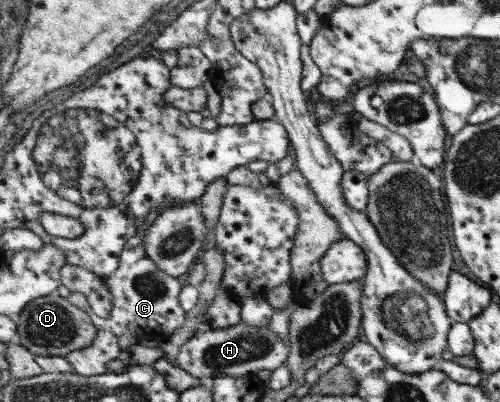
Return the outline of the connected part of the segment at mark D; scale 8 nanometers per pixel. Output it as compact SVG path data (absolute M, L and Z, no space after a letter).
M56 293L37 298L28 303L19 316L17 341L37 356L64 356L89 347L98 336L93 316L73 305L70 299Z

